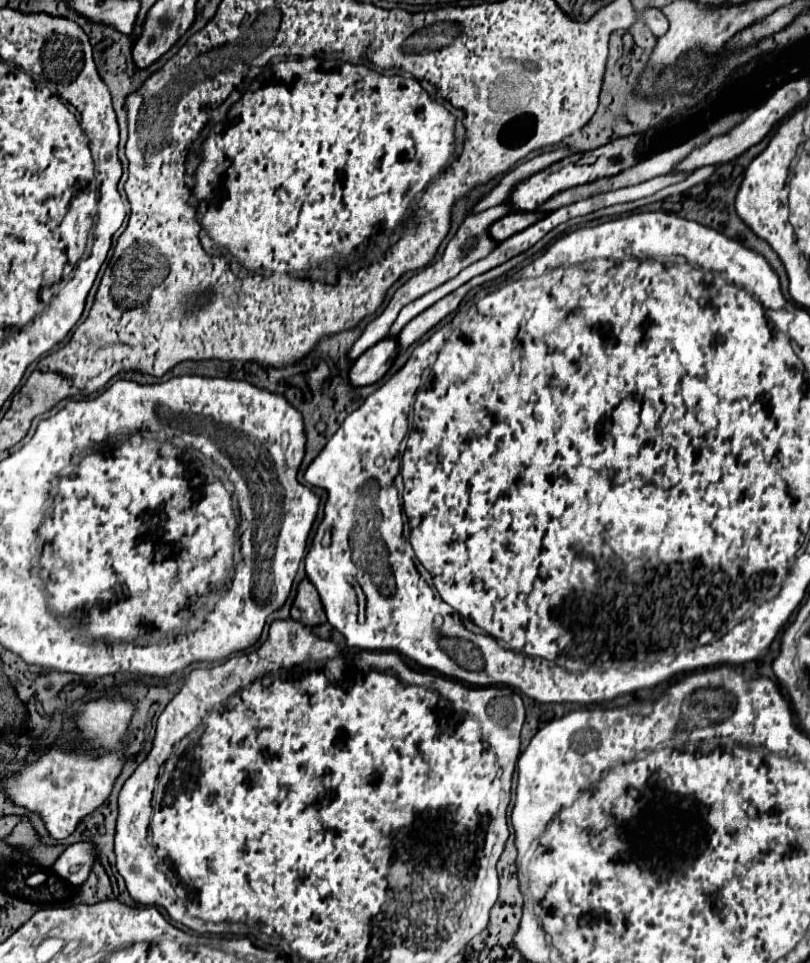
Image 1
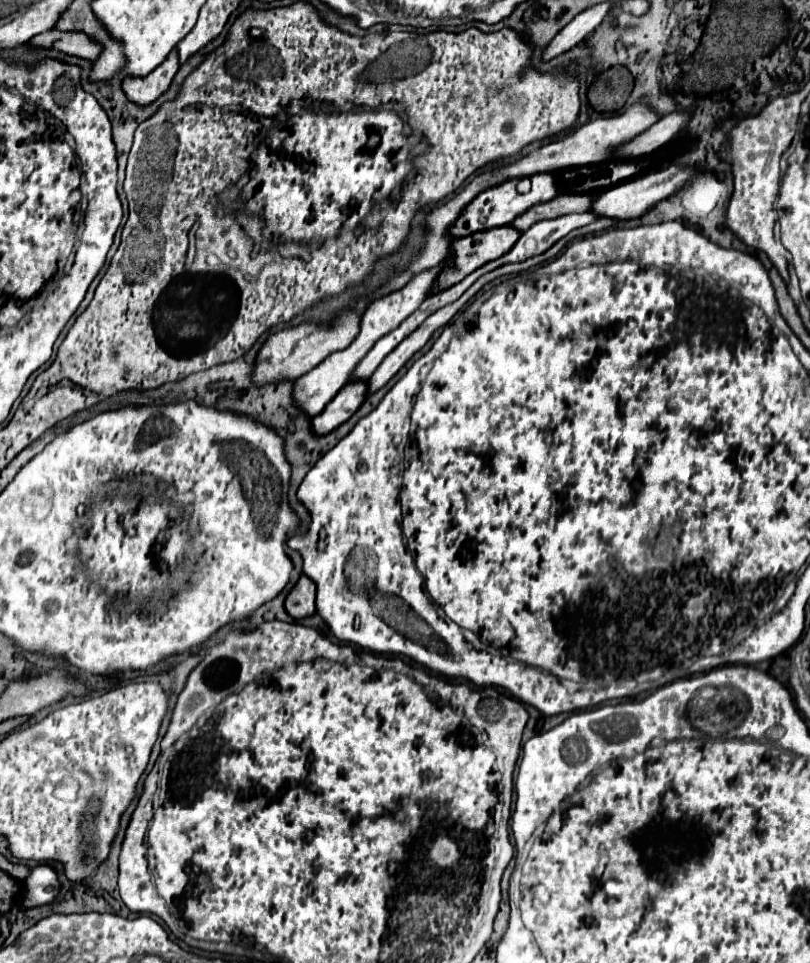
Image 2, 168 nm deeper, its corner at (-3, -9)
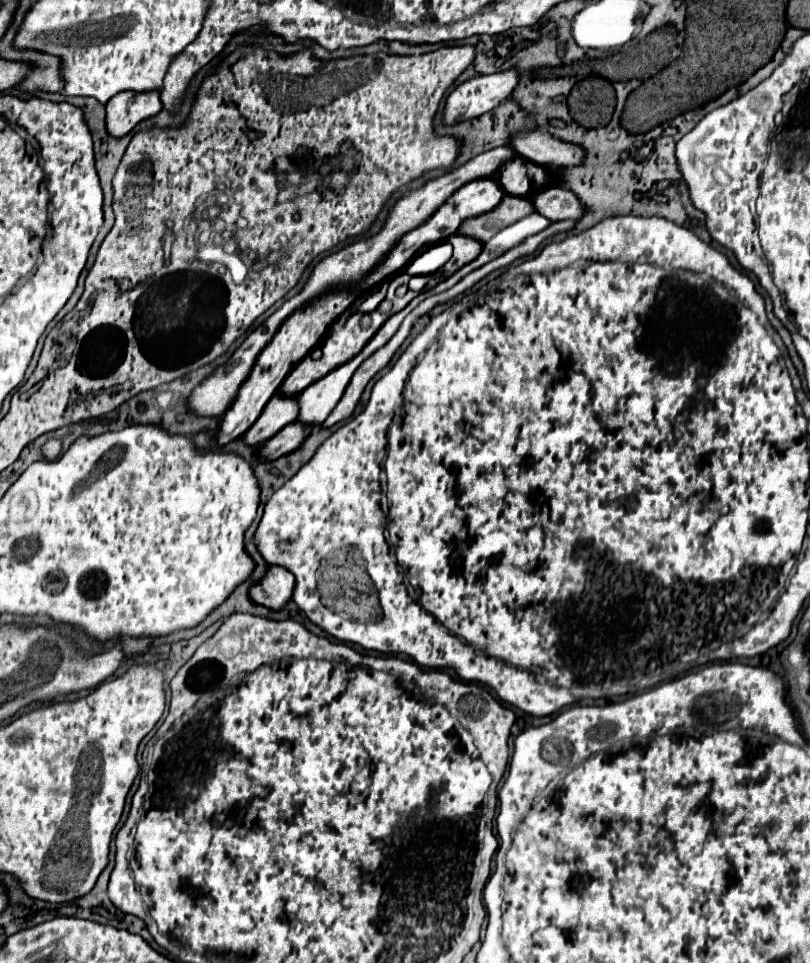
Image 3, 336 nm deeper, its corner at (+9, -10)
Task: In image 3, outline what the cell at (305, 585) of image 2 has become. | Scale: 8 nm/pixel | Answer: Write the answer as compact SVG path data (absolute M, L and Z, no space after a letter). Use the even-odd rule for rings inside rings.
M268 566L262 580L250 586L248 594L254 604L280 610L292 598L292 590L294 590L294 576L282 566Z

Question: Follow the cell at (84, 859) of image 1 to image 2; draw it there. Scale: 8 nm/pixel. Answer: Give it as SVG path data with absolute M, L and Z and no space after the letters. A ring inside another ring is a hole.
M38 865L24 881L24 907L38 907L56 901L60 893L58 871L50 865Z

